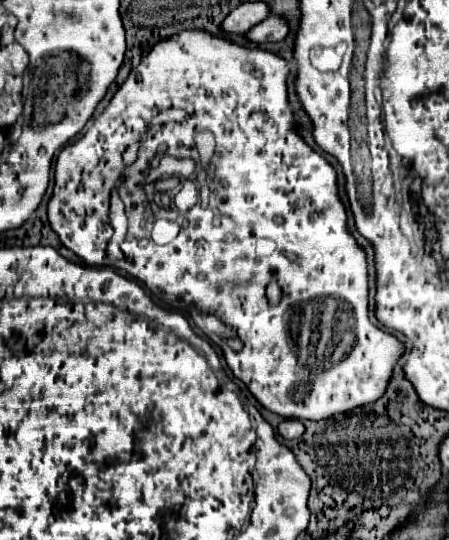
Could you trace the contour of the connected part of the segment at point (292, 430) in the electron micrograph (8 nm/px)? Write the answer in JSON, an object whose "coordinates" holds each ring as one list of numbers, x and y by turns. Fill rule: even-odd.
{"coordinates":[[285,419,285,421,279,423,277,431,279,431,279,435,283,439,299,439,303,435,305,427,303,427,303,423,299,419]]}

